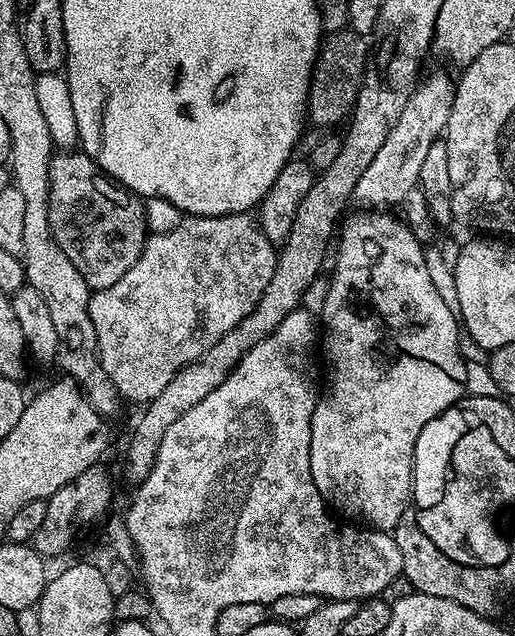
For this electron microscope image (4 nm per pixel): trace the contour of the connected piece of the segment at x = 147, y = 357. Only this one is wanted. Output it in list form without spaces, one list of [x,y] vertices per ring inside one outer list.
[[[230,213],[224,217],[184,216],[173,231],[151,233],[141,255],[113,287],[92,292],[87,310],[97,339],[99,366],[115,384],[120,398],[146,403],[157,399],[165,387],[186,365],[200,361],[209,347],[250,315],[263,298],[277,260],[276,246],[260,231],[247,213]]]

